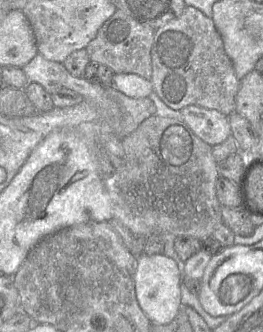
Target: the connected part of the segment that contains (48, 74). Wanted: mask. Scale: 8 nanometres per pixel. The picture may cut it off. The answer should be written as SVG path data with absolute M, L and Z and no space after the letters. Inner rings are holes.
M37 53L35 57L21 69L29 82L36 82L49 94L53 94L58 92L61 88L66 88L60 84L62 66L62 63L48 61Z

